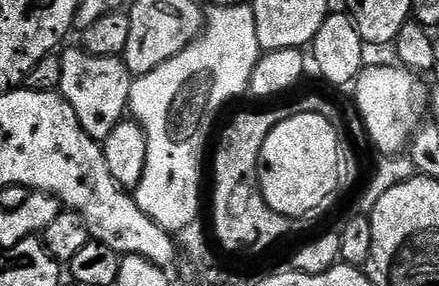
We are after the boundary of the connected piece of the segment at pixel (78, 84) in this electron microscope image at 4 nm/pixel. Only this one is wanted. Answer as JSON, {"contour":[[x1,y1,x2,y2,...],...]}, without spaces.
{"contour":[[83,48,63,51,62,84,59,94,74,108,74,116,78,116,78,124,96,142,104,143,106,136,118,128,120,122,125,121,129,113,130,92,134,75,126,68,123,57,94,56]]}

